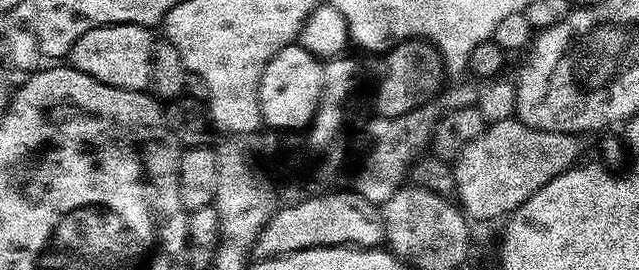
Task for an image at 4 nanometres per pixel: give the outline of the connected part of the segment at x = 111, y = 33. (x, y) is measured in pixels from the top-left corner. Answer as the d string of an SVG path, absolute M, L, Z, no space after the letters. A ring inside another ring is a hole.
M134 22L112 24L92 28L72 44L68 55L69 65L109 86L125 90L145 91L150 86L150 69L154 55L155 39L150 38L151 31Z

